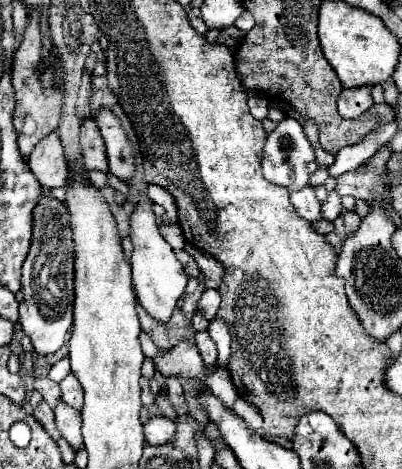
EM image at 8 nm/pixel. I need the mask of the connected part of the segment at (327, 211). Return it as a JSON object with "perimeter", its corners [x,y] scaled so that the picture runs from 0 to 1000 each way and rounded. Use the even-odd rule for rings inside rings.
{"perimeter":[[[836,409],[816,414],[816,426],[801,435],[801,469],[821,469],[831,473],[851,452],[851,431],[846,431],[846,418]]]}

